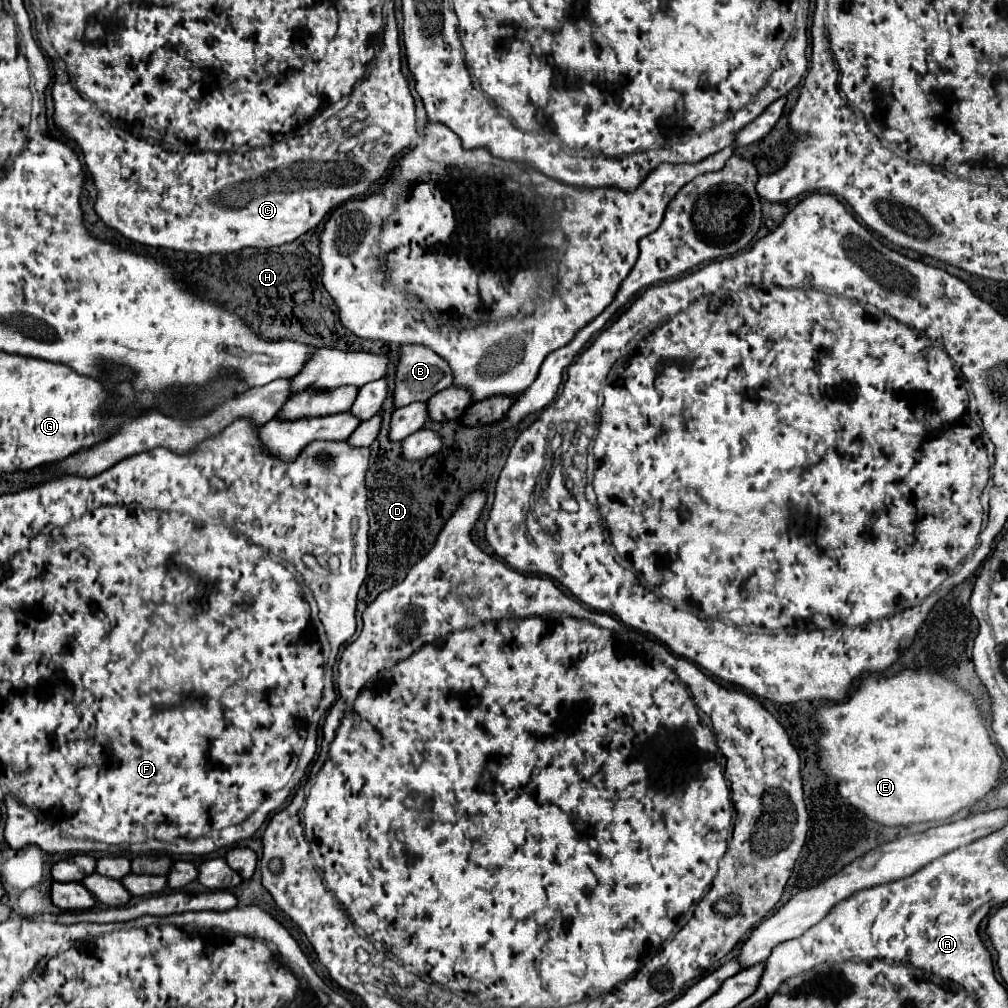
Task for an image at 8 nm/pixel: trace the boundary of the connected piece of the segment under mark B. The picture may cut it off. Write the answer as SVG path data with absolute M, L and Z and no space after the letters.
M400 346L400 360L394 378L394 406L402 408L412 402L426 402L430 396L452 386L452 370L446 360L424 346Z

